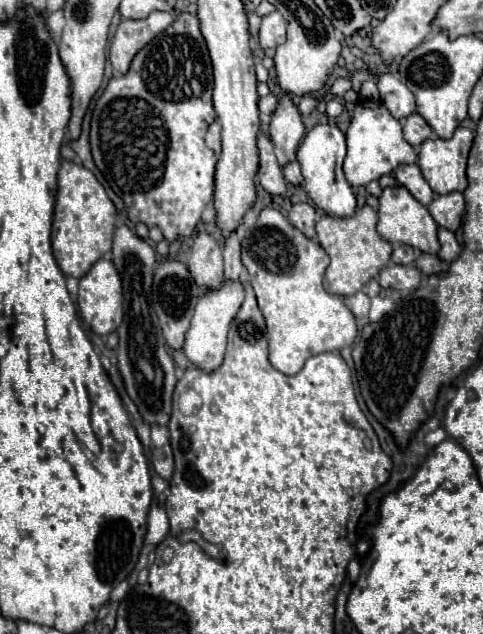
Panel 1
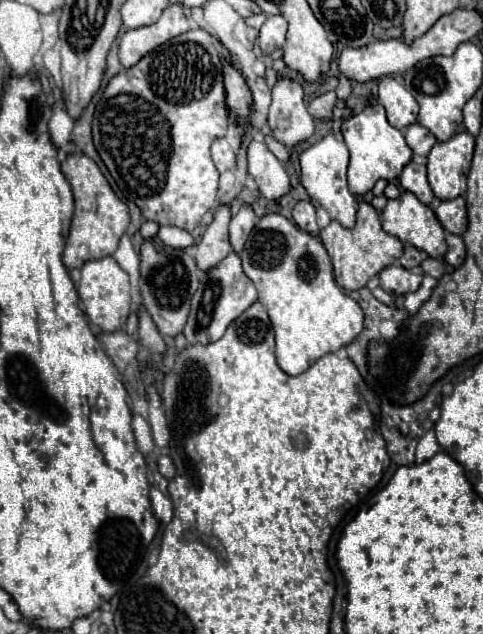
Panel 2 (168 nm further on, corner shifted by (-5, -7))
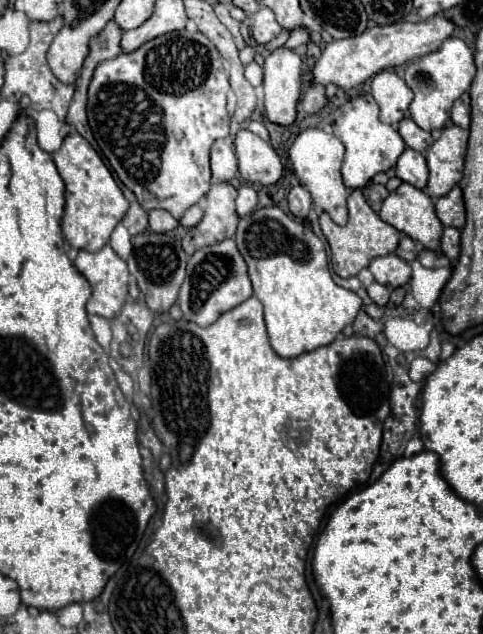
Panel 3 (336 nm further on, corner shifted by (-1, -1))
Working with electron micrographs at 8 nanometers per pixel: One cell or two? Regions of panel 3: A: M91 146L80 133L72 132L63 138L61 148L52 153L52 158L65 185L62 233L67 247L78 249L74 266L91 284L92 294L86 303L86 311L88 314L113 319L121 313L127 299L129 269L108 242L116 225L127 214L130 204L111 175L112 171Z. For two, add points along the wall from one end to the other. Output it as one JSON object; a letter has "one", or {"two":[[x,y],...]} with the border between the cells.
{"A":{"two":[[107,244],[93,251],[83,248],[78,250]]}}

